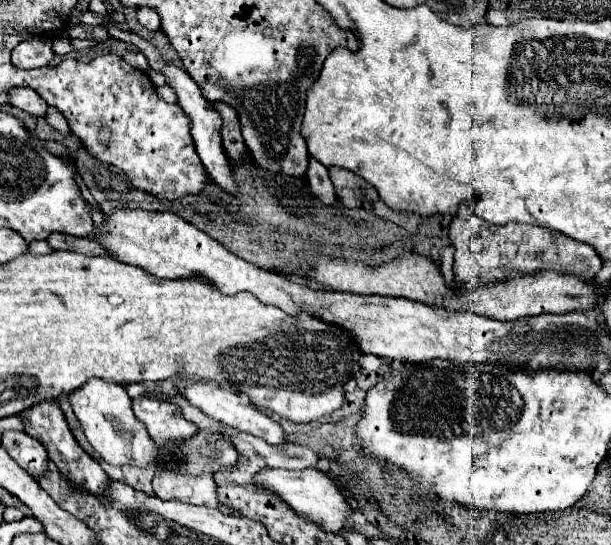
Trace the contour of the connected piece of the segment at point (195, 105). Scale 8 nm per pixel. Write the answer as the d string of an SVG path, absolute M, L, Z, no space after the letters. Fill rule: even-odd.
M164 61L164 65L166 65L166 67L164 67L166 83L176 91L180 107L184 109L184 113L186 113L186 115L190 117L190 121L192 121L192 137L194 137L198 155L200 155L200 159L202 159L202 165L206 167L208 175L212 177L212 181L214 181L218 187L222 187L222 189L228 191L230 195L236 195L236 181L232 179L232 169L230 169L228 157L226 157L226 153L224 153L222 139L220 139L220 127L222 127L220 113L210 107L210 103L202 97L200 87L190 79L188 73L184 73L182 69L176 69L176 67L174 67L172 63L168 63L168 61Z

